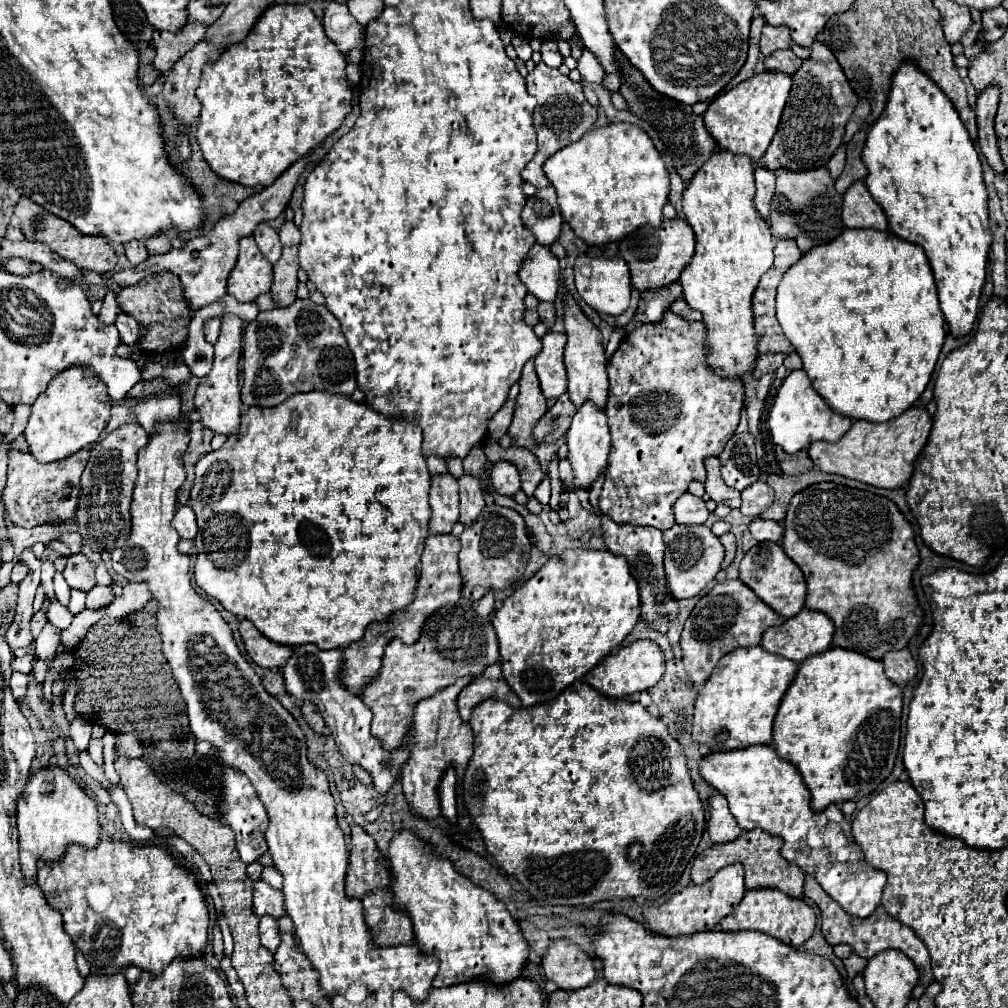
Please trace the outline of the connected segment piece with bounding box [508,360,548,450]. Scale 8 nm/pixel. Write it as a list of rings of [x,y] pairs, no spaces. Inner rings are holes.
[[[530,360],[524,370],[522,370],[522,378],[520,378],[520,394],[516,398],[516,412],[514,412],[514,420],[510,424],[508,436],[512,438],[512,444],[520,446],[520,448],[528,448],[534,450],[536,448],[536,440],[532,438],[532,430],[536,426],[536,422],[546,414],[546,398],[540,390],[536,372],[534,372],[534,360]]]

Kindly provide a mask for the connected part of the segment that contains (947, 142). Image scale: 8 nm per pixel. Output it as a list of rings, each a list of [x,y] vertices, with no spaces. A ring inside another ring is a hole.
[[[904,62],[892,78],[888,94],[888,106],[884,114],[868,128],[868,140],[862,152],[862,160],[868,166],[868,178],[864,180],[874,200],[884,208],[892,234],[906,242],[924,248],[930,262],[940,308],[948,322],[952,336],[960,338],[970,334],[978,316],[978,302],[986,280],[988,252],[992,246],[992,232],[988,220],[988,192],[982,180],[982,164],[978,152],[954,110],[948,96],[934,86],[914,64]]]

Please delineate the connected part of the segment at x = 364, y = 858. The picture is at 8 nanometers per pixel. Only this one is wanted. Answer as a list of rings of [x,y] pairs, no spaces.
[[[352,826],[350,864],[346,872],[346,892],[352,898],[362,898],[366,892],[390,884],[390,870],[386,868],[380,850],[372,836],[362,826]]]

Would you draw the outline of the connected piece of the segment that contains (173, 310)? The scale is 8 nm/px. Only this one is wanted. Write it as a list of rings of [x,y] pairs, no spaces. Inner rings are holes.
[[[168,270],[146,276],[136,286],[126,286],[120,290],[118,306],[122,308],[122,312],[128,316],[134,316],[146,328],[144,340],[142,340],[144,352],[162,354],[162,352],[178,350],[182,346],[182,342],[186,340],[190,310],[186,306],[186,300],[182,298],[182,294],[184,292],[180,286],[180,278],[176,278],[176,274],[172,274]]]

